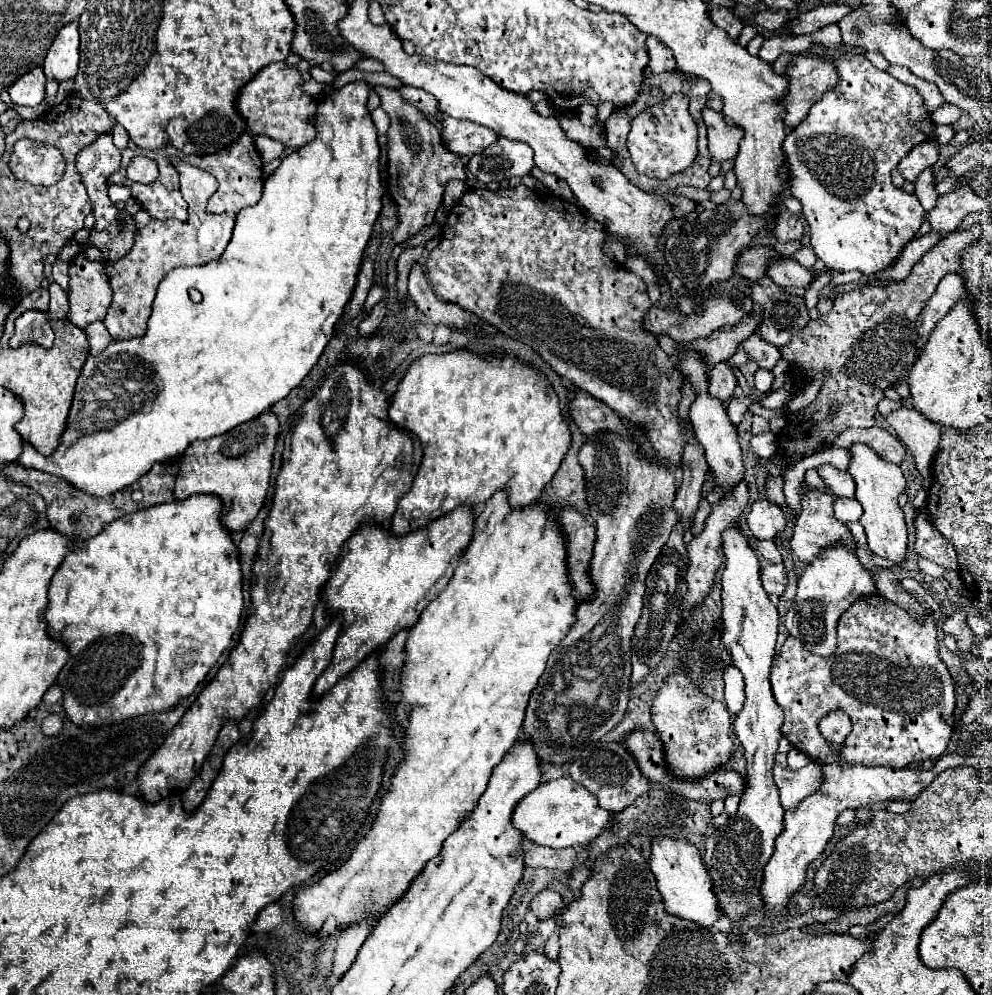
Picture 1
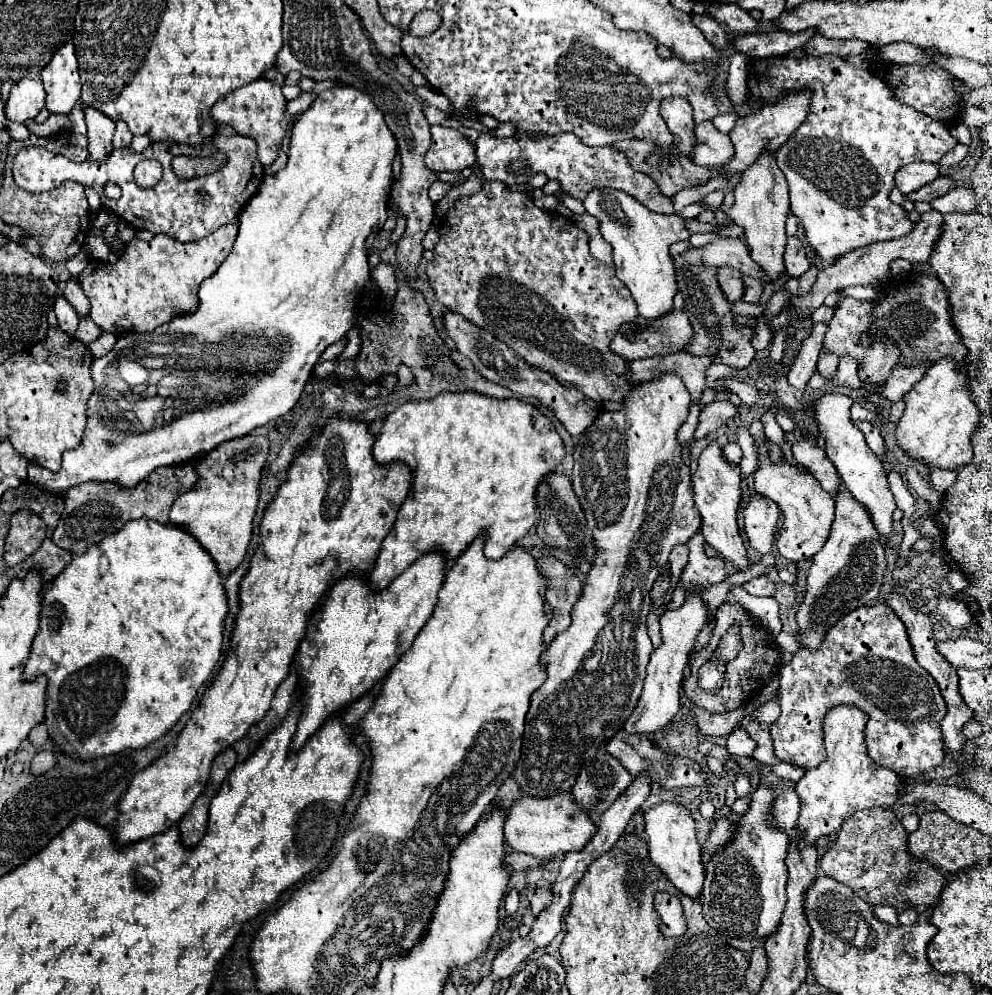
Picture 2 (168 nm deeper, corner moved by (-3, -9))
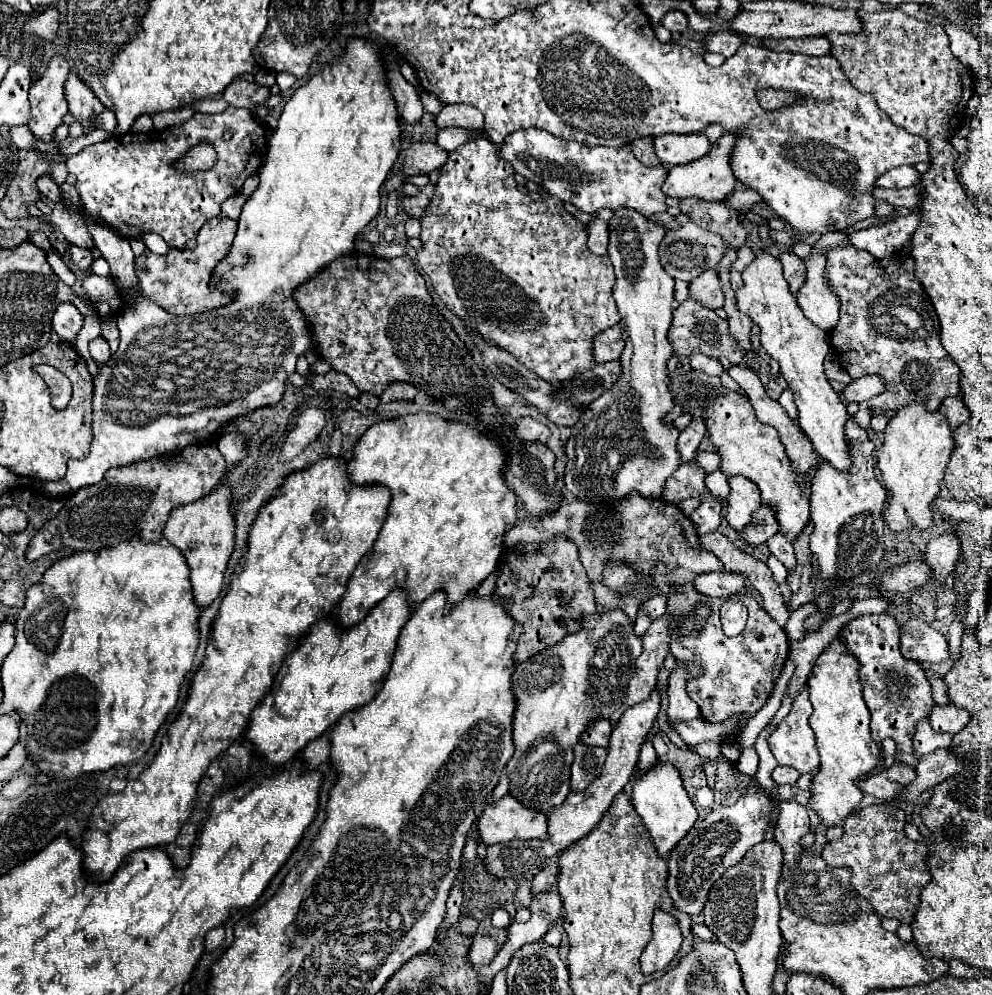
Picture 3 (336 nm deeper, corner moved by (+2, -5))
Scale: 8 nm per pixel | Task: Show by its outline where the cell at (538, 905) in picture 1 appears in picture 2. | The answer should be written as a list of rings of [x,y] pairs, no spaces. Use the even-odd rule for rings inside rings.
[[[538,887],[536,891],[534,891],[534,897],[532,897],[532,911],[534,911],[534,915],[538,915],[544,907],[548,907],[550,905],[550,901],[552,901],[552,891],[548,889],[548,887]]]

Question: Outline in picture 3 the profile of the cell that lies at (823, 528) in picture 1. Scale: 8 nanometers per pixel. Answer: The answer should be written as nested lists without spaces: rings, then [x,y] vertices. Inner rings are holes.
[[[683,369],[681,373],[669,373],[669,377],[671,393],[675,395],[675,401],[681,401],[685,405],[683,411],[689,411],[693,417],[707,419],[707,431],[723,459],[721,471],[729,477],[741,475],[751,479],[761,489],[763,503],[769,503],[769,507],[777,511],[777,533],[795,543],[809,523],[809,497],[803,493],[807,479],[801,479],[801,475],[793,469],[777,431],[769,425],[759,423],[753,415],[753,407],[749,407],[749,399],[723,387],[719,377]]]

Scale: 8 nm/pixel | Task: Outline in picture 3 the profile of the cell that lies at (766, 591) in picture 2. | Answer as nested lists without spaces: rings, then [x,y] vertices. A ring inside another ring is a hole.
[[[705,573],[695,579],[695,589],[709,597],[729,597],[745,587],[745,579],[735,573]]]

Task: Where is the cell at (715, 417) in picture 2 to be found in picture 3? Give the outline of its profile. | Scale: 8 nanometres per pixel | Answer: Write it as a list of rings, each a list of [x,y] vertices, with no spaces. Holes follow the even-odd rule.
[[[693,419],[693,421],[681,431],[681,435],[679,435],[679,439],[677,439],[677,449],[679,449],[681,457],[683,457],[683,463],[687,463],[689,459],[695,457],[695,451],[697,451],[697,447],[699,447],[703,435],[705,435],[705,423],[701,423],[701,419]]]

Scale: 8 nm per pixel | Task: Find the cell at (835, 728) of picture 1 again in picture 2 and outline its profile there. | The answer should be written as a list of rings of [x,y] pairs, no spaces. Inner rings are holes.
[[[838,705],[826,713],[824,745],[828,759],[814,771],[806,771],[806,775],[796,783],[796,793],[802,805],[796,829],[804,833],[802,847],[814,845],[814,841],[826,833],[836,833],[856,811],[868,807],[890,807],[898,801],[896,795],[902,791],[900,777],[868,757],[864,743],[866,721],[868,715],[854,705]]]

